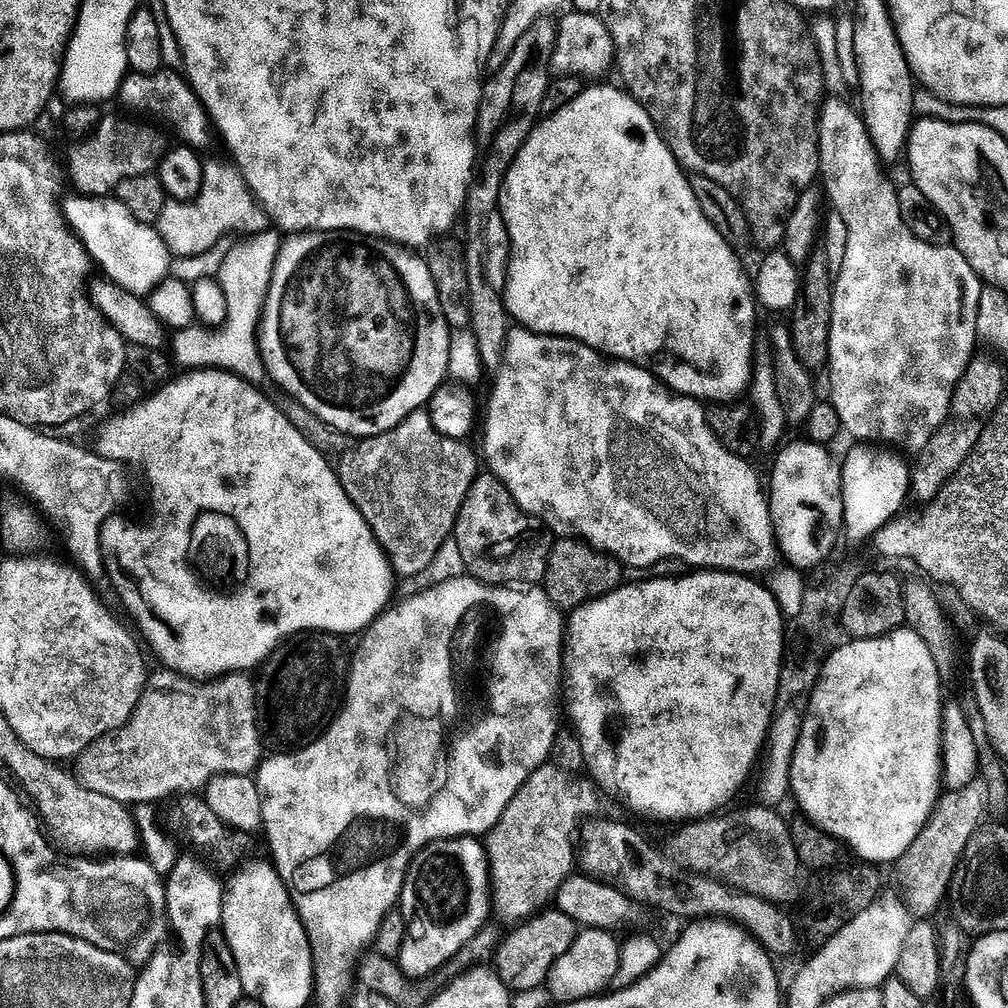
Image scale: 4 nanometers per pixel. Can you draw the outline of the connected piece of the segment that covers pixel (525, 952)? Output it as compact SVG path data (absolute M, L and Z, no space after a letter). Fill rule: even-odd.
M545 910L509 932L512 933L501 942L500 949L496 952L494 966L509 989L522 993L547 985L548 976L554 970L558 958L562 958L562 954L576 945L578 924L562 911Z

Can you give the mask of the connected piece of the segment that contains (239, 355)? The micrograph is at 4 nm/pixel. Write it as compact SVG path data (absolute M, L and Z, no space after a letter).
M269 230L251 235L244 243L235 243L223 266L217 281L224 292L227 303L228 322L215 343L208 345L208 356L214 358L214 368L218 370L240 370L236 368L265 367L262 346L260 343L260 327L266 310L266 300L270 298L272 280L278 267L280 249L283 245L281 233Z

